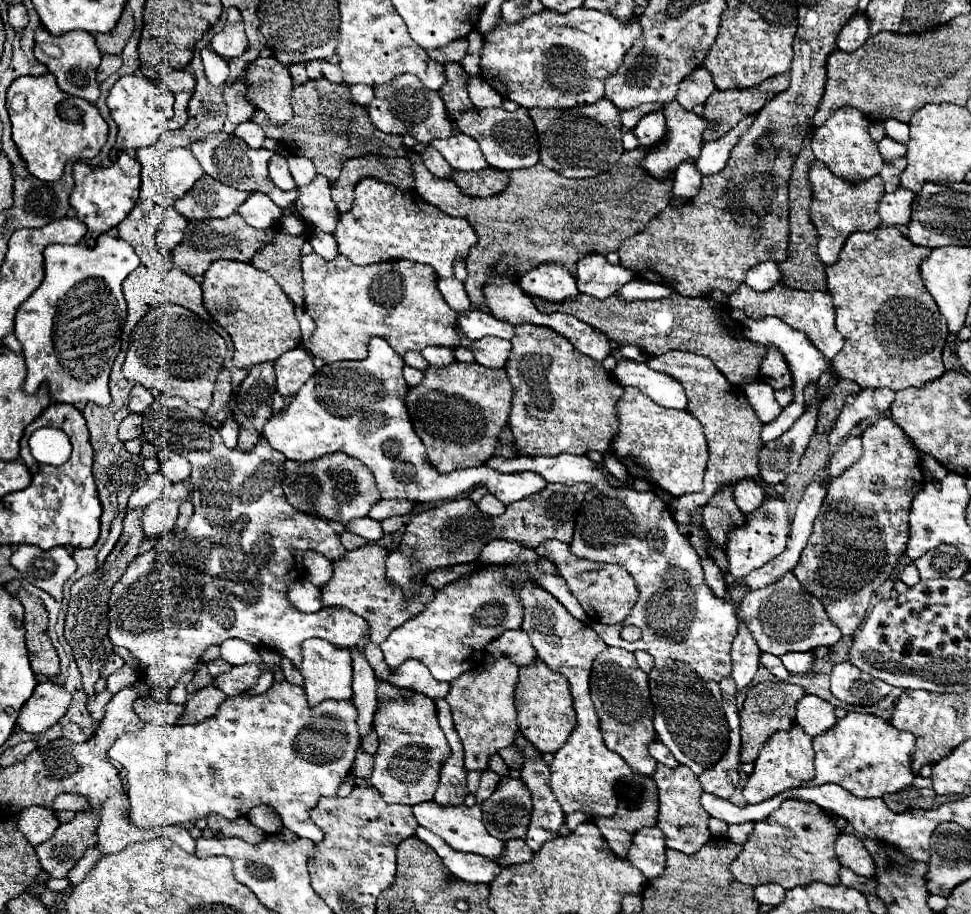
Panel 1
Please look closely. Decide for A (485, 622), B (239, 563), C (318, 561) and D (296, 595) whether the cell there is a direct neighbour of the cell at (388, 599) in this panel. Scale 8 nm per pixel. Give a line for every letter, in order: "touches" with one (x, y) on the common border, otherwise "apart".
A: touches (411, 618)
B: touches (353, 613)
C: touches (330, 577)
D: touches (321, 597)

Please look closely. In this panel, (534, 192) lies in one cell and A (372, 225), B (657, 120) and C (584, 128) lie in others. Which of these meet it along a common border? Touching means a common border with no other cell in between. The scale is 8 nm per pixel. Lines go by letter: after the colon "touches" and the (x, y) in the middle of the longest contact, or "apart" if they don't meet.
A: touches (450, 215)
B: touches (649, 145)
C: touches (582, 177)

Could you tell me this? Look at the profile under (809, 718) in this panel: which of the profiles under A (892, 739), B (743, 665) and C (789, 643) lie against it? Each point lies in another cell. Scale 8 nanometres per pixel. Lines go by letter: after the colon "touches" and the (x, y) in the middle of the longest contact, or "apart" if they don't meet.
A: touches (827, 730)
B: apart
C: apart

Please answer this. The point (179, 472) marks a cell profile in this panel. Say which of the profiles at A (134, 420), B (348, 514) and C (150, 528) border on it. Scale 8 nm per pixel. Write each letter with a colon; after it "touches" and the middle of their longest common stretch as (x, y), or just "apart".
A: apart
B: apart
C: touches (179, 482)

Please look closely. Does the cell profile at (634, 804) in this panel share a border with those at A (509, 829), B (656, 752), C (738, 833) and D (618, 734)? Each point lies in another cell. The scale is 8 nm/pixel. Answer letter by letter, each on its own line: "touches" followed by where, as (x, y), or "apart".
A: apart
B: apart
C: apart
D: touches (644, 775)

